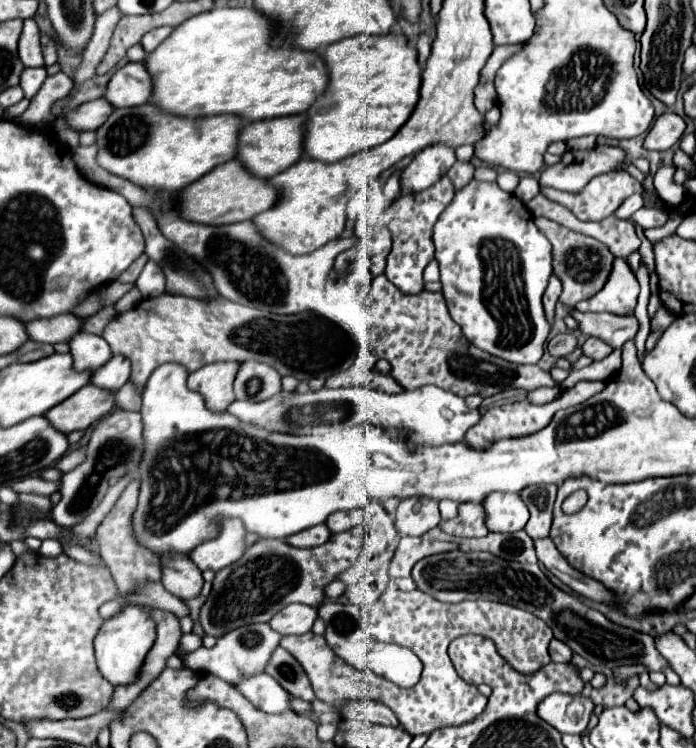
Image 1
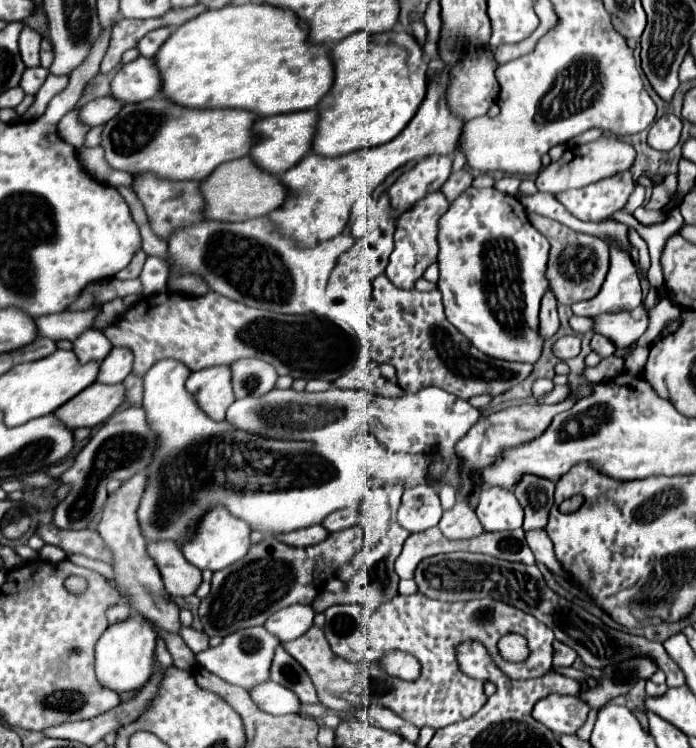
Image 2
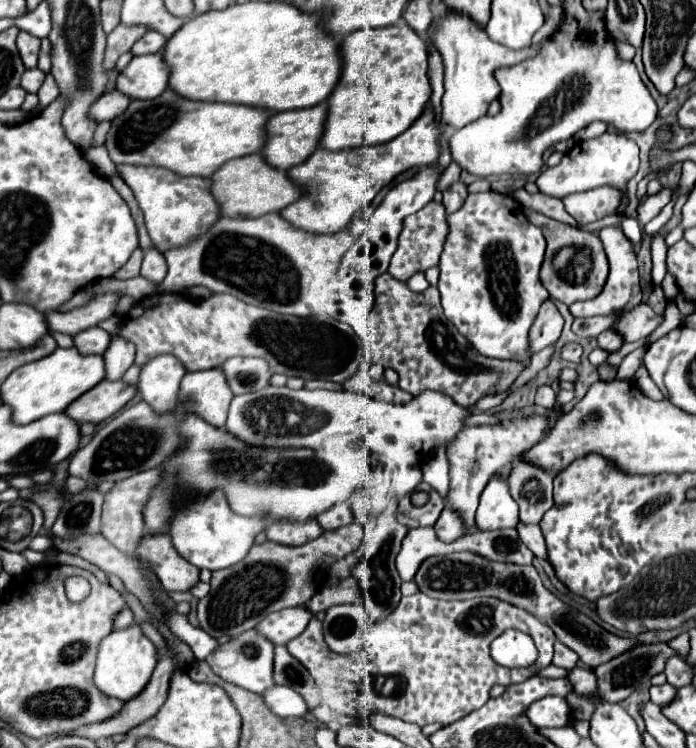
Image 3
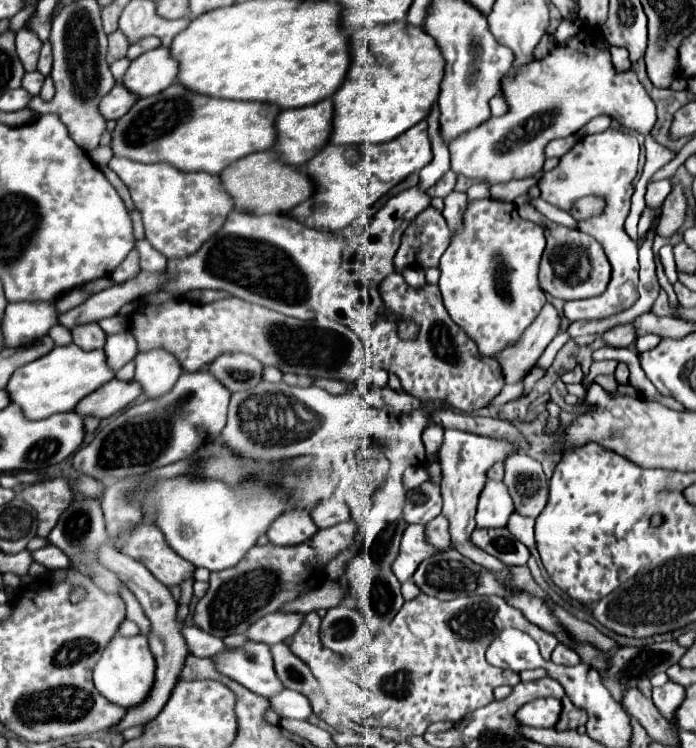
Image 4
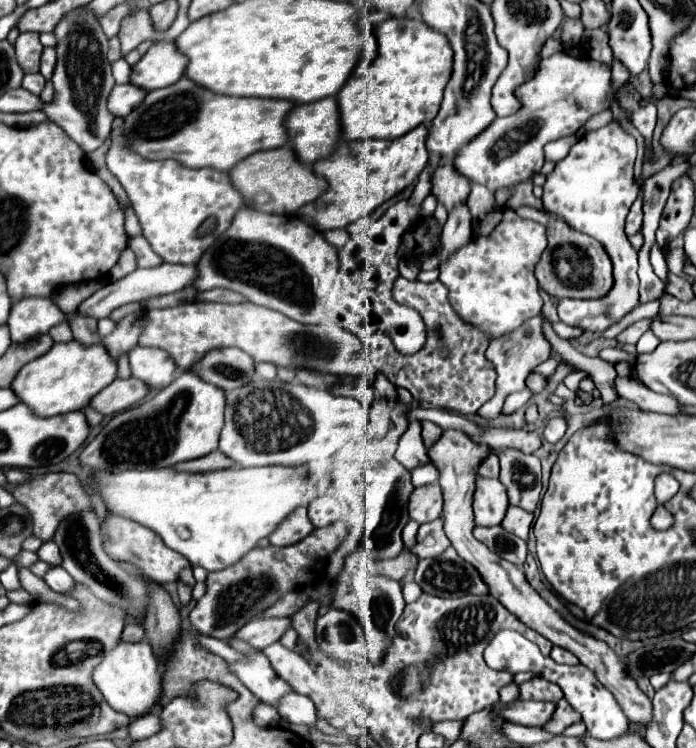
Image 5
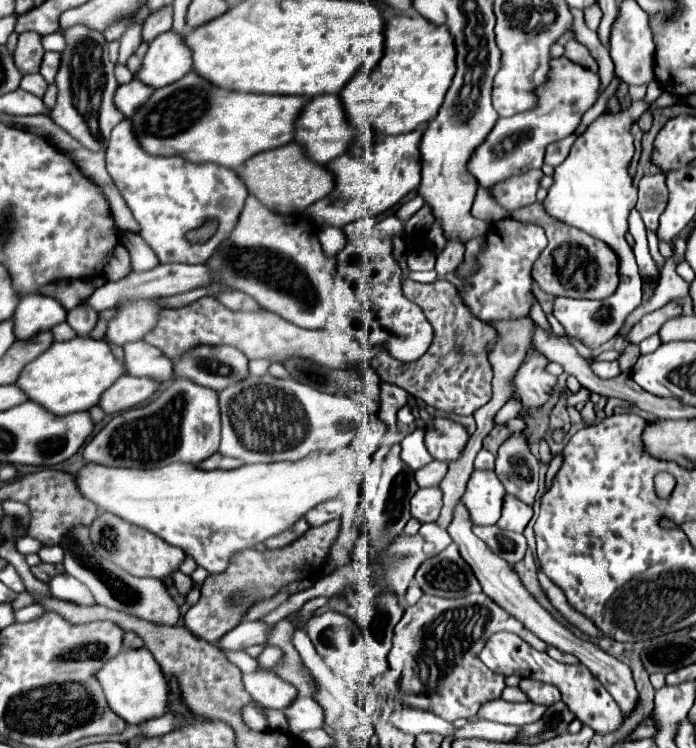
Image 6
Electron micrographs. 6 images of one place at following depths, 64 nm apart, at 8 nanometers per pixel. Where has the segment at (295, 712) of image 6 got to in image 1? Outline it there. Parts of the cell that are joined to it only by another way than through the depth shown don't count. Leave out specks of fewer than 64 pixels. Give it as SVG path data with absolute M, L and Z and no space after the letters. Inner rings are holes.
M268 674L248 676L234 686L246 700L250 700L256 708L268 714L284 712L290 708L288 692L284 692L284 688L280 688L280 684L276 684L276 680Z

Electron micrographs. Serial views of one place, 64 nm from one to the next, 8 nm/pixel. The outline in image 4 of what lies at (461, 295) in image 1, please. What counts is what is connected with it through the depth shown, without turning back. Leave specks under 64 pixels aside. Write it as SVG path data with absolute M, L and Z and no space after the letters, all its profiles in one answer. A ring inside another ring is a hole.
M480 198L468 202L462 216L462 228L452 236L450 246L440 260L440 292L444 308L452 320L476 342L484 356L496 356L502 350L514 346L528 324L538 316L540 308L546 304L546 294L538 284L538 264L544 252L546 240L544 230L518 216L514 202L500 202L494 198Z

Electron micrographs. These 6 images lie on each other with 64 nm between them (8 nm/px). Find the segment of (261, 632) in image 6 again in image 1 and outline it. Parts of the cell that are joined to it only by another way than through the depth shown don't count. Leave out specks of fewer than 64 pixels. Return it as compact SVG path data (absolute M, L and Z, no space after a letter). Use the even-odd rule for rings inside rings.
M290 604L288 608L282 608L274 620L268 624L280 634L280 636L290 636L290 634L306 634L312 630L314 620L318 618L316 608L308 608L306 604Z

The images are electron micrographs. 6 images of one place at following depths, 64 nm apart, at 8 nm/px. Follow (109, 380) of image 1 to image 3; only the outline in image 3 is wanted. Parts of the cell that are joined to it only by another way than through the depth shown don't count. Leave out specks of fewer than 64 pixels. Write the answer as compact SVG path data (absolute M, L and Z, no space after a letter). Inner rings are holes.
M112 338L110 348L104 354L106 380L120 380L124 372L134 364L134 348L122 338Z

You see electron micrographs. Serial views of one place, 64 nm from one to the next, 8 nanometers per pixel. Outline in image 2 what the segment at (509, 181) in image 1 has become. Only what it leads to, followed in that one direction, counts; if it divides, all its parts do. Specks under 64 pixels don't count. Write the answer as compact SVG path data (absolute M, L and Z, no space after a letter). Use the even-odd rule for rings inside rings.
M503 177L495 182L495 188L509 195L517 195L521 179L518 177Z

